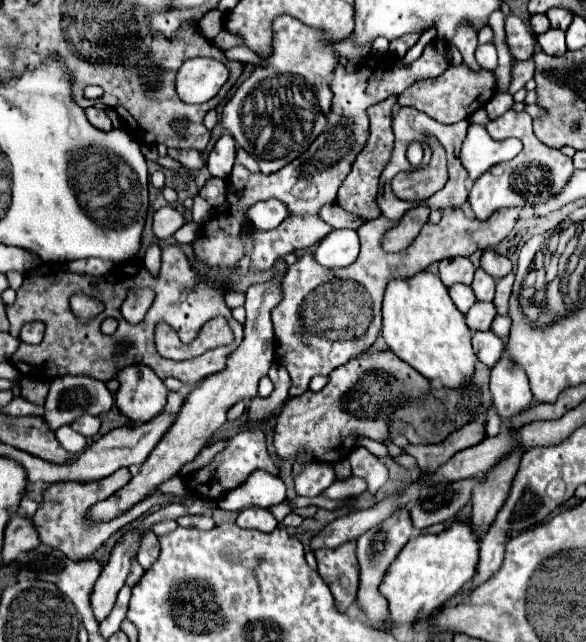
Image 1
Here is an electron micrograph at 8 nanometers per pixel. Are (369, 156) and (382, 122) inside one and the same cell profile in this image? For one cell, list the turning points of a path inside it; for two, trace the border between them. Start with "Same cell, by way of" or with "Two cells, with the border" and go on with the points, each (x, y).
Same cell, by way of (373, 140)

